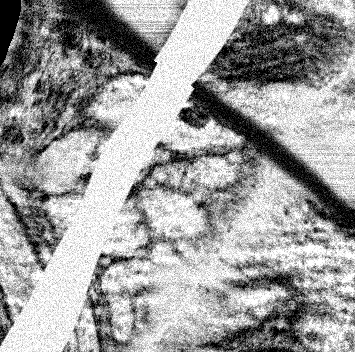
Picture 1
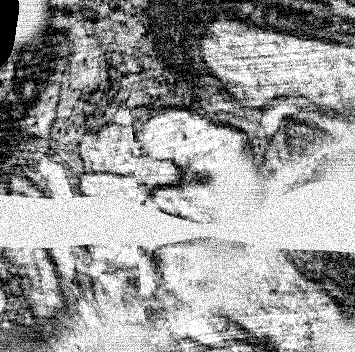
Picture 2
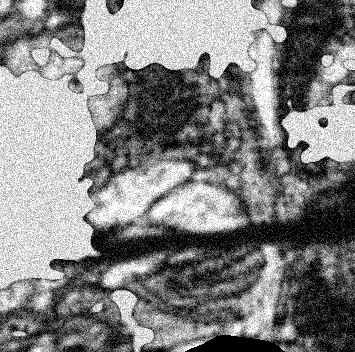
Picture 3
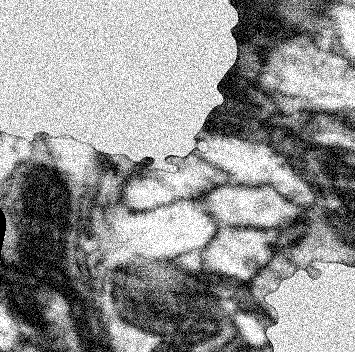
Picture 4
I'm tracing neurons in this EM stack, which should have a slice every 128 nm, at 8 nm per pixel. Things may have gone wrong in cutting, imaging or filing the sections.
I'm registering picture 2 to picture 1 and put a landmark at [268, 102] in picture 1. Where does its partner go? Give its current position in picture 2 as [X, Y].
[277, 67]

